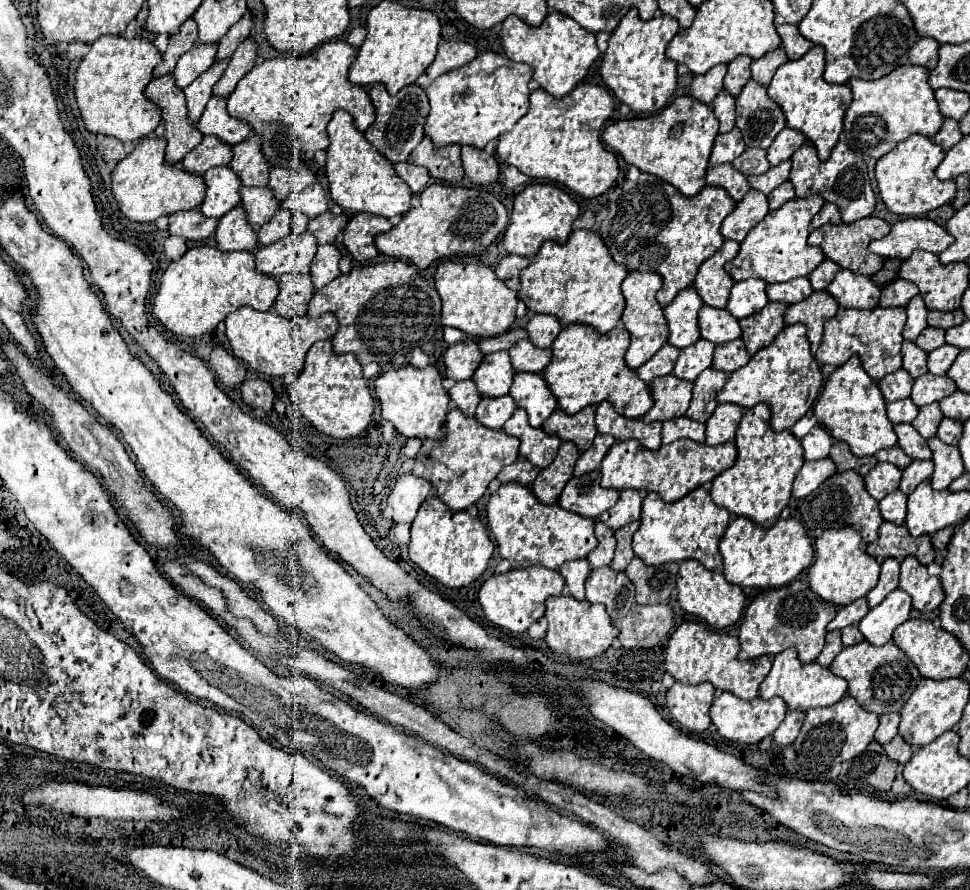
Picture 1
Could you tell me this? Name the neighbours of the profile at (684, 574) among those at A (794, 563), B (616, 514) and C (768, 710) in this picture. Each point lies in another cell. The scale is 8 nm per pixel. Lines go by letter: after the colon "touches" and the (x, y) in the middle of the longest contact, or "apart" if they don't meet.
A: touches (730, 581)
B: apart
C: apart

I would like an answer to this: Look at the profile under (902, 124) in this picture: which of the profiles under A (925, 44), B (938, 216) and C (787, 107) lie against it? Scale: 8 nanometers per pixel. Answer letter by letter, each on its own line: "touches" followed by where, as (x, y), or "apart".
A: touches (919, 65)
B: apart
C: touches (846, 109)

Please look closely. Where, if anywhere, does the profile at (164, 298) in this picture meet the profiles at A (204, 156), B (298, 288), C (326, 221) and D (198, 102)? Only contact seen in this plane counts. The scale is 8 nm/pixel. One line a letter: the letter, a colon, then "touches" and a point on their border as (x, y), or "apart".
A: apart
B: touches (277, 294)
C: apart
D: apart

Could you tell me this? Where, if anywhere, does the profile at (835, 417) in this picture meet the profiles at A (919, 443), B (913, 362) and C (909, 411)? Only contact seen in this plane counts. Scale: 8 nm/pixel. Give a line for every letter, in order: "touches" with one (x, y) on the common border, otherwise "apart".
A: touches (895, 434)
B: apart
C: touches (887, 415)

